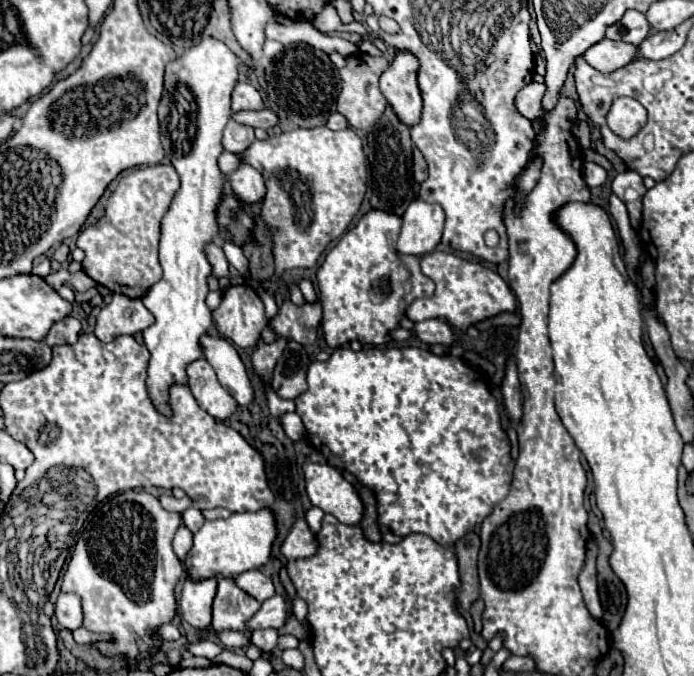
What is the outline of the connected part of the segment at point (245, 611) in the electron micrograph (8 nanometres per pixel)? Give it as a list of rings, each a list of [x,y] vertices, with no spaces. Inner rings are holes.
[[[216,576],[218,582],[218,592],[214,598],[214,618],[212,618],[212,628],[216,632],[226,632],[226,630],[246,630],[246,622],[258,612],[260,602],[252,596],[248,596],[234,578],[224,578]]]

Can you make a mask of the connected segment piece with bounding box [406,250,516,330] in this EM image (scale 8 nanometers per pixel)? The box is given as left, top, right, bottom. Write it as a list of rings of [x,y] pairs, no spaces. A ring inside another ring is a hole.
[[[436,250],[428,256],[422,256],[420,266],[422,266],[422,272],[436,282],[436,292],[434,296],[414,300],[408,306],[406,316],[414,322],[422,322],[428,318],[442,318],[450,322],[454,328],[466,330],[474,322],[496,316],[500,312],[516,310],[516,296],[512,294],[510,286],[494,270],[484,268],[482,264],[466,262],[454,254]]]

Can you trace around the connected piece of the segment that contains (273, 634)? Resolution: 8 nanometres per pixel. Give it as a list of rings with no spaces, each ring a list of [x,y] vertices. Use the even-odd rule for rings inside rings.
[[[274,628],[256,630],[256,632],[252,632],[250,640],[252,640],[252,644],[256,644],[258,648],[262,648],[264,652],[272,652],[272,648],[276,646],[276,640],[278,640],[278,630],[274,630]]]

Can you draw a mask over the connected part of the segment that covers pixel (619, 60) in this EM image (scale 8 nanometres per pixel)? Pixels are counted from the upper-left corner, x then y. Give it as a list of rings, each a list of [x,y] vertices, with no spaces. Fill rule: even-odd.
[[[604,38],[602,42],[588,48],[584,52],[584,58],[600,72],[614,72],[632,62],[632,52],[636,52],[636,48],[638,46],[634,44],[616,44],[614,40]]]

